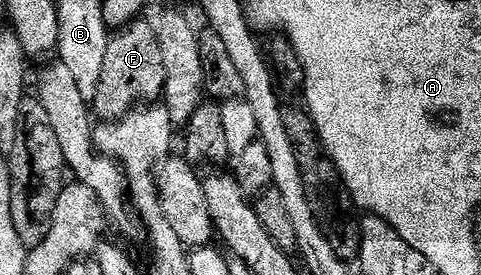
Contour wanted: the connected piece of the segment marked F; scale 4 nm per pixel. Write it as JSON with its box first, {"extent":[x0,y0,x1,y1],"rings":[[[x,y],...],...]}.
{"extent":[90,19,166,122],"rings":[[[147,19],[133,20],[125,28],[119,29],[109,39],[106,46],[106,58],[102,62],[102,82],[98,82],[98,94],[90,101],[91,111],[100,122],[119,122],[145,102],[156,102],[164,95],[166,86],[166,65],[162,63],[162,46],[158,42],[158,34],[153,25],[148,25]]]}

